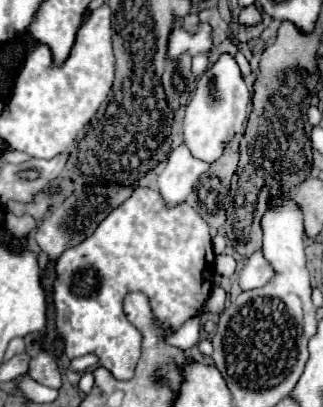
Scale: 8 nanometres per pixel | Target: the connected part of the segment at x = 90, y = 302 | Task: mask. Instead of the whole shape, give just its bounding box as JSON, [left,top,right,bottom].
[53,186,215,380]

